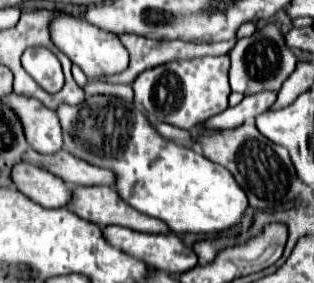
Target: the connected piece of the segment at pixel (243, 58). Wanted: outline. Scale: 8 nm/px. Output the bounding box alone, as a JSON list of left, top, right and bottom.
[230,24,296,94]

